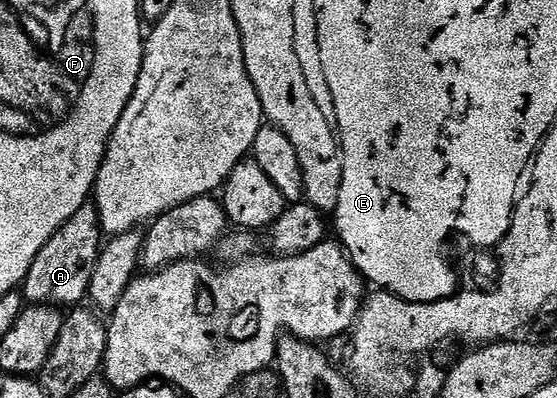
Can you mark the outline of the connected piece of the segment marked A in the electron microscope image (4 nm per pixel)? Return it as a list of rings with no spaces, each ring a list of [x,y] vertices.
[[[86,204],[80,207],[35,256],[35,262],[21,287],[26,301],[29,304],[52,304],[60,308],[80,305],[88,295],[91,274],[97,265],[102,243],[101,219],[96,205]]]

